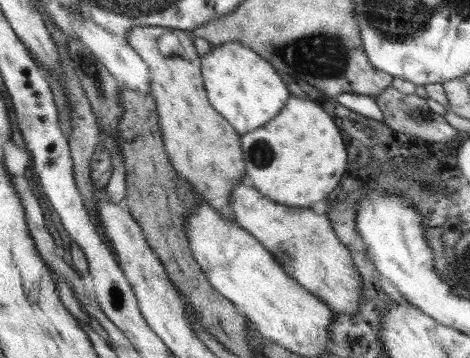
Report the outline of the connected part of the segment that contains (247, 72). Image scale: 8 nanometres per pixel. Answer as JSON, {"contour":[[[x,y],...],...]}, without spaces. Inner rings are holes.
{"contour":[[[237,42],[212,48],[200,58],[200,70],[209,104],[240,135],[267,124],[289,100],[287,86],[271,64]]]}

